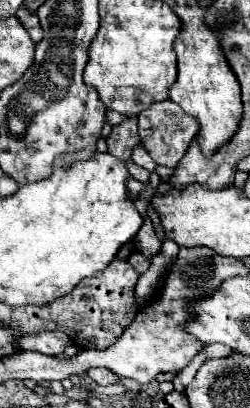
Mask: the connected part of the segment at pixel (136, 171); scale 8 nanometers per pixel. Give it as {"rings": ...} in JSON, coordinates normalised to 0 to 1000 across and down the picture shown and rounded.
{"rings":[[[524,390],[508,395],[504,409],[516,414],[516,424],[524,424],[528,434],[556,441],[560,446],[592,446],[600,434],[596,419],[540,402]]]}

